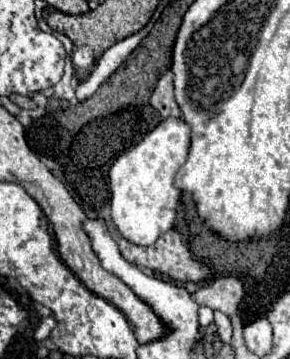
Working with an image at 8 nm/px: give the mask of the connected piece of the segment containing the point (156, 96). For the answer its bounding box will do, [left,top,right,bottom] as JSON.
[149,69,181,117]

